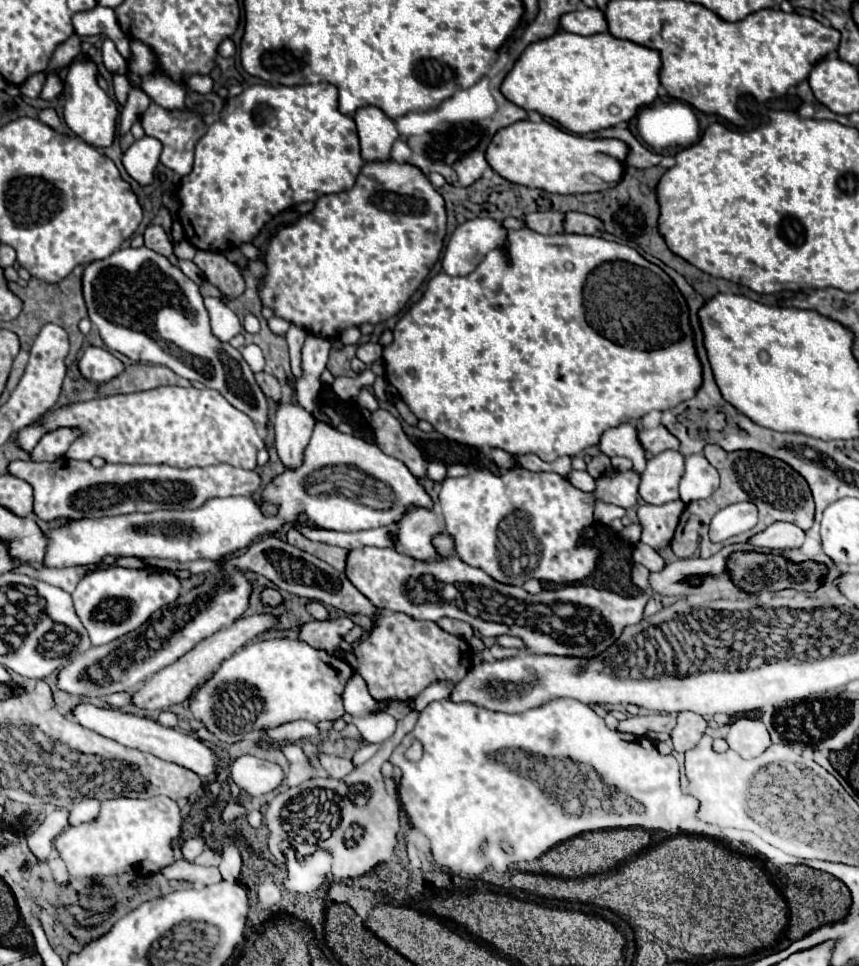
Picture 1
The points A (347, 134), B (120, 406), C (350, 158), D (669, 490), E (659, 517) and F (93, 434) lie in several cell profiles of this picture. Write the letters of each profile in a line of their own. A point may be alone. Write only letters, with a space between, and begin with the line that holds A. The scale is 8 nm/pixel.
A C
B F
D
E

